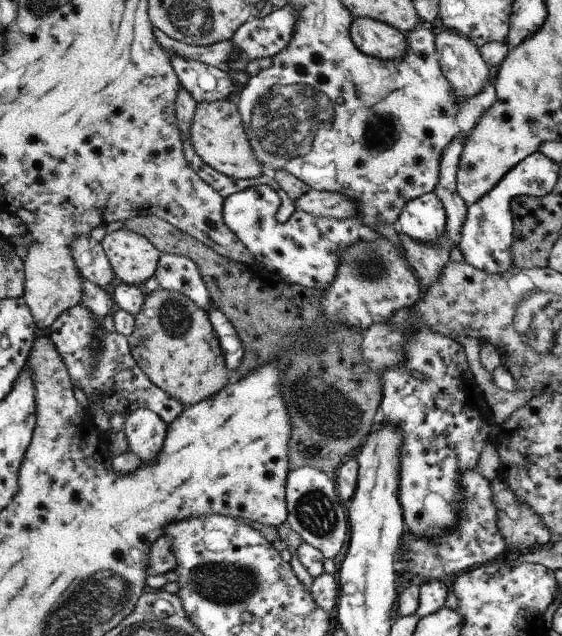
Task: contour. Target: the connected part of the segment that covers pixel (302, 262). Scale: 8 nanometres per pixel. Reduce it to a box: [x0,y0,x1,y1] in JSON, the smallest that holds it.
[222,186,382,290]

